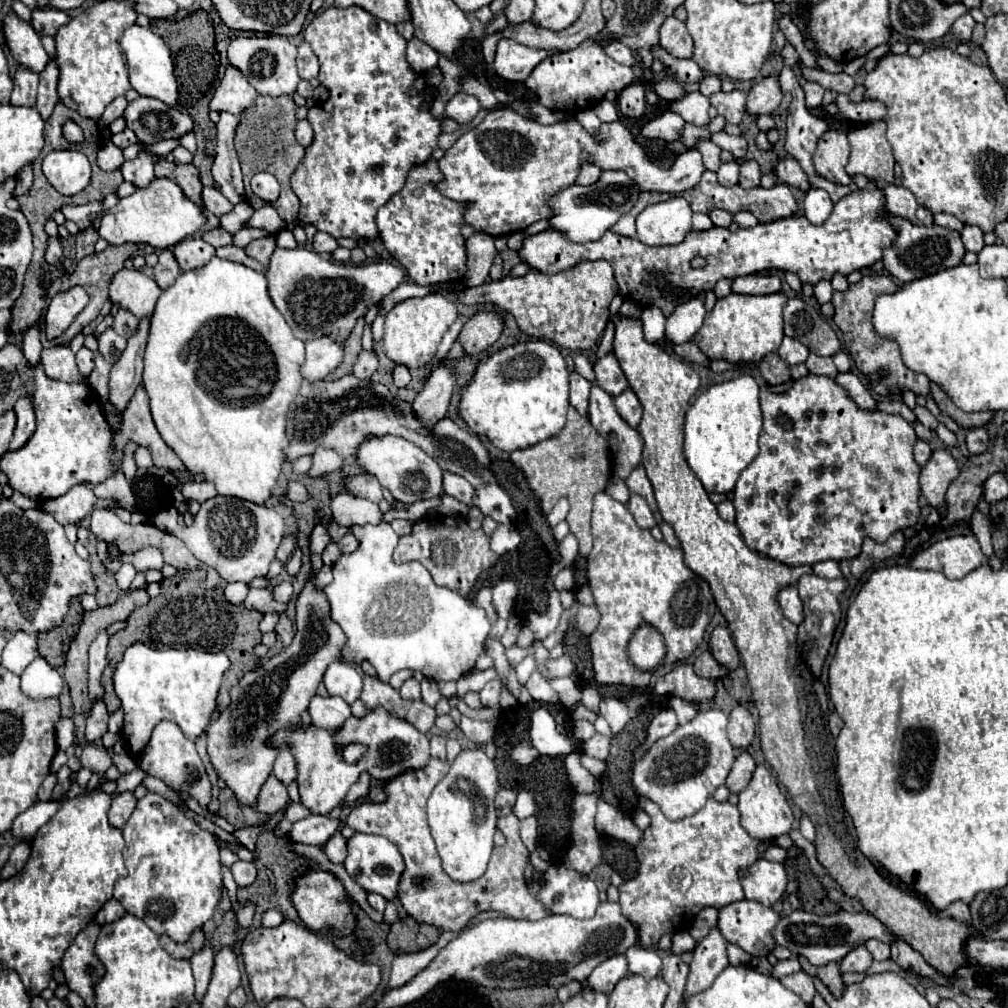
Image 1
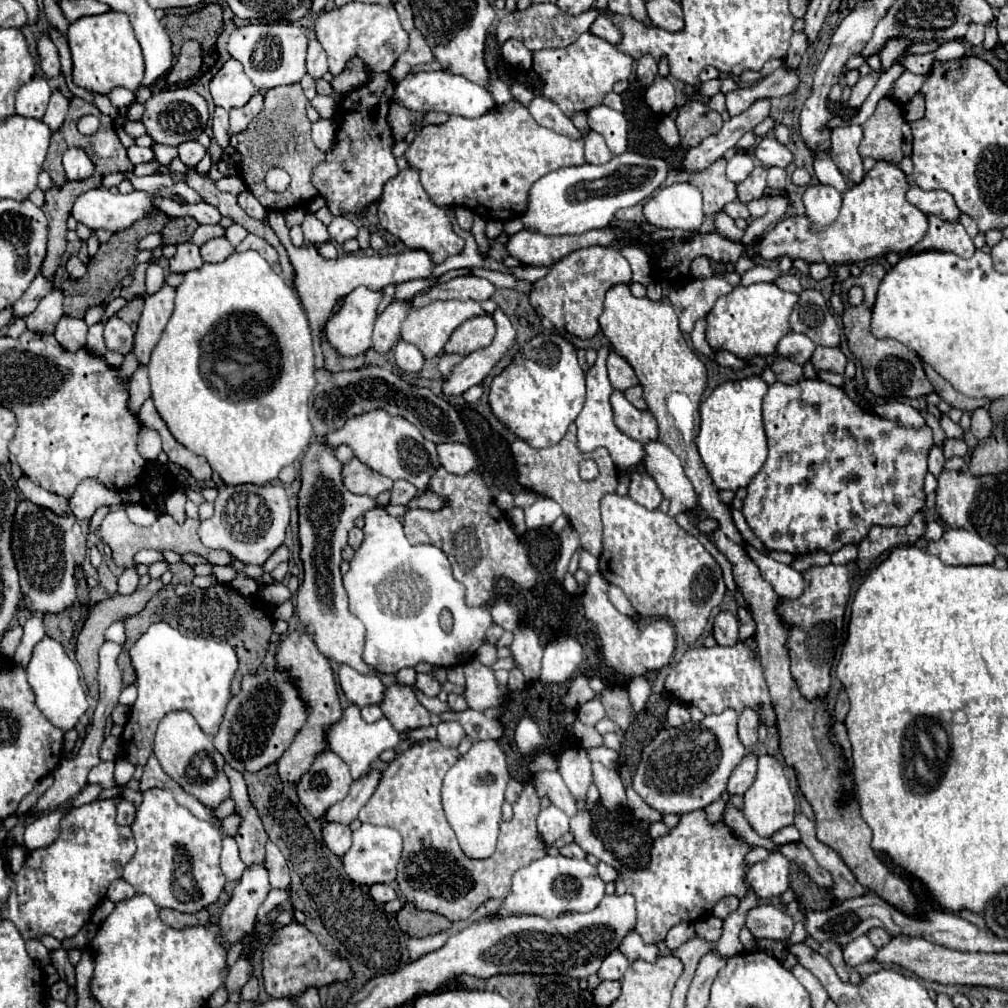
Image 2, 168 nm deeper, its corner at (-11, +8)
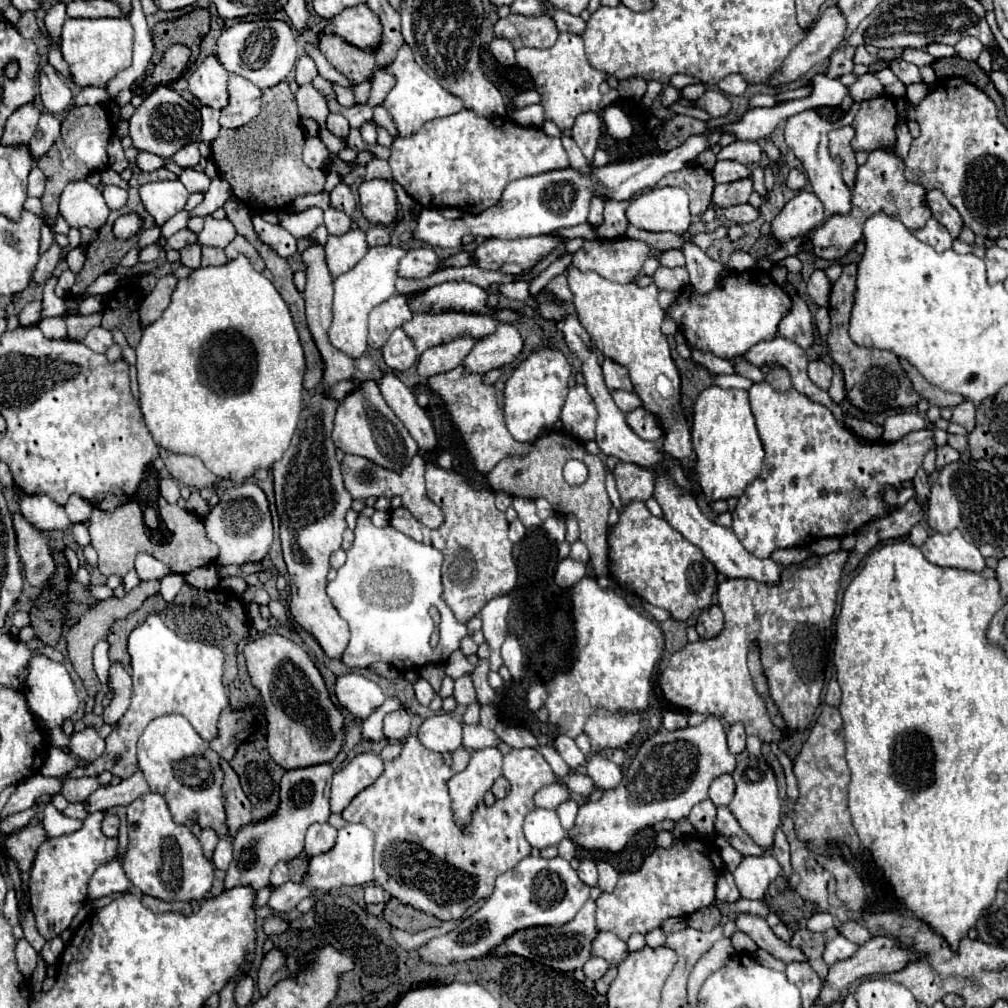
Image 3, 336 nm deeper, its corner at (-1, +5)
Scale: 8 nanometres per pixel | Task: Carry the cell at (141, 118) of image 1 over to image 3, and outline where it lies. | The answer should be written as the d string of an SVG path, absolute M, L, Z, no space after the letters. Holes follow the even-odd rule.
M167 86L151 92L129 120L129 136L137 150L145 150L163 158L171 158L179 148L197 142L201 134L201 114L183 96Z

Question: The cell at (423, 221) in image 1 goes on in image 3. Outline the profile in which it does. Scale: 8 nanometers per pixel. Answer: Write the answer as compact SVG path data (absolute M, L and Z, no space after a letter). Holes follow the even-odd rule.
M367 180L359 186L361 212L371 224L397 222L397 192L389 180Z

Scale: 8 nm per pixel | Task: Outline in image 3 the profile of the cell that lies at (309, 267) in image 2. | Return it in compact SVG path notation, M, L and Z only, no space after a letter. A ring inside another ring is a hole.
M415 248L409 250L403 260L399 260L399 276L401 278L427 278L435 272L437 254L431 248Z

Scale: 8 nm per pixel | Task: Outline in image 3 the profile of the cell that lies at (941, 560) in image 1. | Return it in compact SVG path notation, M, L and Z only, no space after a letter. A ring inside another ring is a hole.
M953 530L949 534L931 534L921 546L921 552L931 564L937 566L961 568L971 572L981 572L985 568L985 558L977 550L977 546L967 542L959 530Z

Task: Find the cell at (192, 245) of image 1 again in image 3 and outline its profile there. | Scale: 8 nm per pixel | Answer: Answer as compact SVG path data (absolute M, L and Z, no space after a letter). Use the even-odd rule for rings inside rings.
M203 246L201 248L201 266L221 266L227 262L227 256L221 248Z

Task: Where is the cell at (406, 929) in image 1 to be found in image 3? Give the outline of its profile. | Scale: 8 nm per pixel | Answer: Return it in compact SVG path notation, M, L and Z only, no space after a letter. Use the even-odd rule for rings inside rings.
M391 898L387 902L385 912L383 912L383 918L393 928L399 928L399 930L405 930L405 932L419 932L419 930L425 930L425 928L431 928L431 926L439 926L441 924L435 916L429 916L429 914L425 914L421 910L411 908L411 906L403 906L395 898Z

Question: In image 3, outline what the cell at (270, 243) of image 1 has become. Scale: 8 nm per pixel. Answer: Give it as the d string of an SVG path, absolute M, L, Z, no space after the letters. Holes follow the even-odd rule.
M235 236L235 240L225 248L225 254L227 254L229 260L237 258L239 254L245 254L257 272L263 272L263 268L265 268L265 262L263 262L263 258L259 256L259 252L257 252L243 236Z

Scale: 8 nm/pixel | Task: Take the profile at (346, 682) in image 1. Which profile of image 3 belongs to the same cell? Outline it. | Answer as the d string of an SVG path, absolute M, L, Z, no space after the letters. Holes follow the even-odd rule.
M361 674L337 676L335 694L339 704L359 720L365 720L375 708L385 702L385 694L379 684Z

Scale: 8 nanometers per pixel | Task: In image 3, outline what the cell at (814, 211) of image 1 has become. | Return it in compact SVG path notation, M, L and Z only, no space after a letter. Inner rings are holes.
M801 190L785 204L785 208L773 220L771 230L775 238L787 242L791 238L809 234L813 228L823 224L823 220L825 220L825 210L821 200L813 192Z

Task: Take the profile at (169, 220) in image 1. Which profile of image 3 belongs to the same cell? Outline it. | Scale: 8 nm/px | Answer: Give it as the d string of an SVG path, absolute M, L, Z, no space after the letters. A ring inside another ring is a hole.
M85 180L71 182L61 194L59 214L71 228L93 228L99 230L109 216L109 206L103 194Z

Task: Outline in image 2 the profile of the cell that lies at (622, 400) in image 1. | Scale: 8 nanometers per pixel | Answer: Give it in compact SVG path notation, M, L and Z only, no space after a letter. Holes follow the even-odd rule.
M637 385L637 387L627 389L627 391L625 391L625 397L627 397L627 401L629 401L629 403L633 403L637 409L647 409L645 399L643 399L643 391L641 391L641 387L639 387L639 385Z

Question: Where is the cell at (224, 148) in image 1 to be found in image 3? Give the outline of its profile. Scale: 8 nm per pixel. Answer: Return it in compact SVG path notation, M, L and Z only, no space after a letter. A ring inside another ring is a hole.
M229 74L229 106L221 110L221 127L237 129L259 114L261 90L249 80Z

